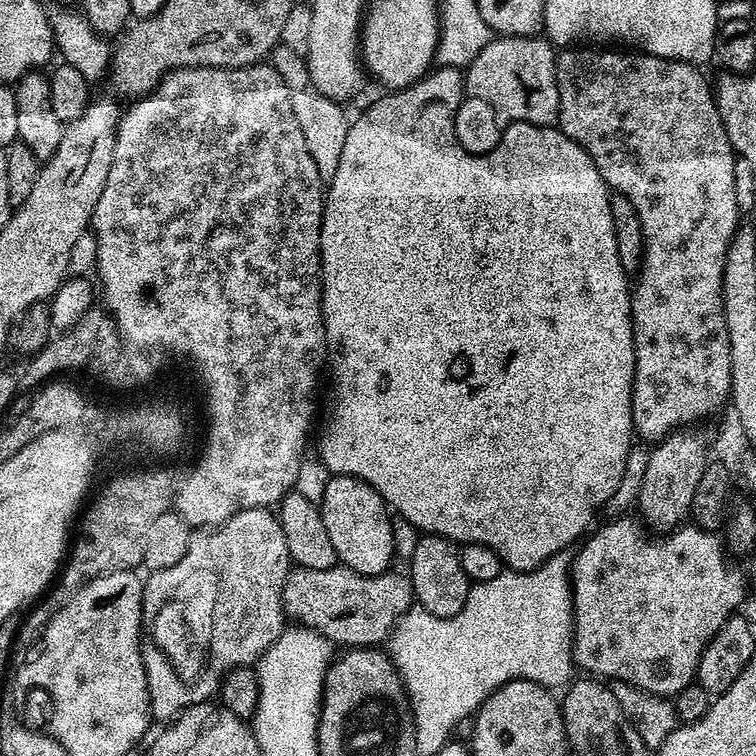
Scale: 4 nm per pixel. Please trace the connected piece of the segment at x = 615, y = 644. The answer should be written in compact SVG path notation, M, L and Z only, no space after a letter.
M620 514L612 518L609 524L602 525L600 529L597 527L575 549L575 552L577 551L576 556L574 552L571 557L572 659L577 669L585 668L588 671L585 673L591 674L593 677L607 678L609 681L622 684L633 684L642 690L654 693L655 696L674 698L687 684L695 681L696 667L702 658L702 650L710 642L712 635L739 609L736 607L744 600L744 576L728 561L730 556L726 551L725 541L715 531L697 528L695 524L688 522L683 526L671 529L667 534L656 534L654 535L656 537L651 540L648 537L648 534L650 534L649 529L639 519L636 519L637 521L631 520L630 517L631 515L628 514Z

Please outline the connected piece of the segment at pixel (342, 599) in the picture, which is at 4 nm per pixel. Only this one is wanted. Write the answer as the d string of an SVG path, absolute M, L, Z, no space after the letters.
M337 566L330 570L293 567L284 583L284 610L297 625L312 628L333 645L345 649L381 645L391 637L393 626L414 602L412 584L396 570L380 575L360 575Z

